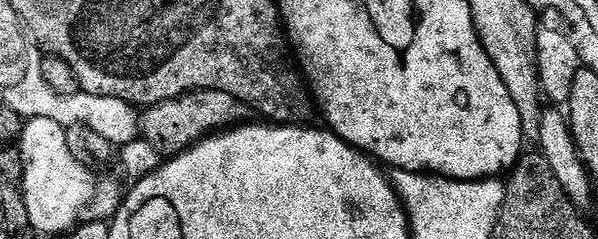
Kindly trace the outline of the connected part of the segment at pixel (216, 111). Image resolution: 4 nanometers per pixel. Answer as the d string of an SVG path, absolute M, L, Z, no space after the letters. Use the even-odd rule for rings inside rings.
M195 90L147 107L140 119L140 132L142 138L152 144L161 156L175 156L217 132L247 123L251 119L248 117L253 117L253 114L251 106L244 106L242 100L234 100L230 92Z

